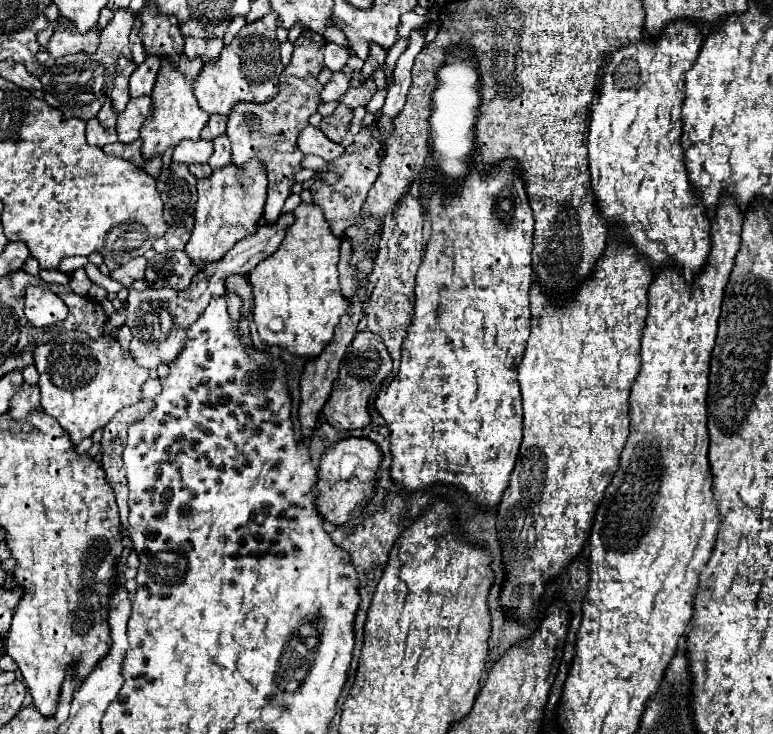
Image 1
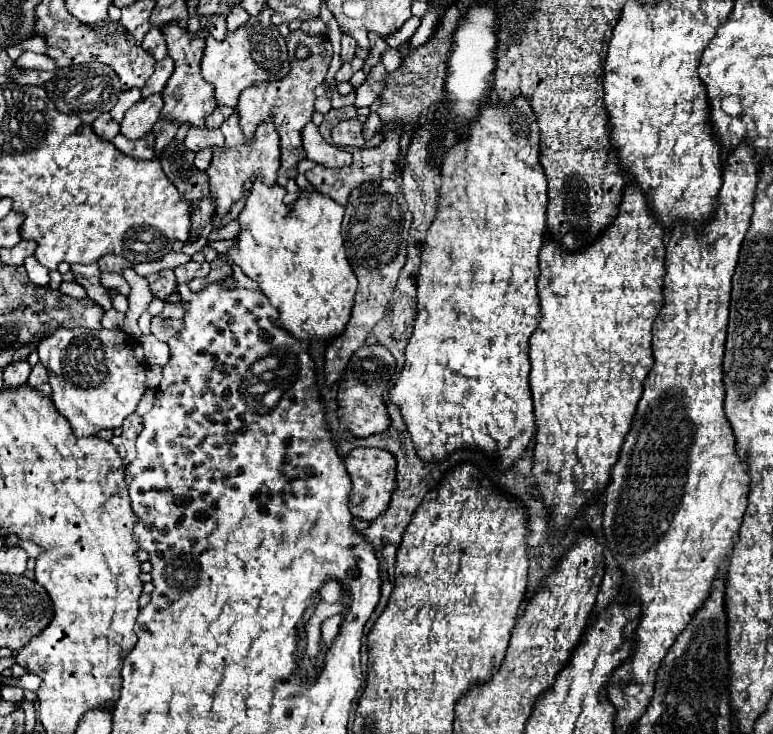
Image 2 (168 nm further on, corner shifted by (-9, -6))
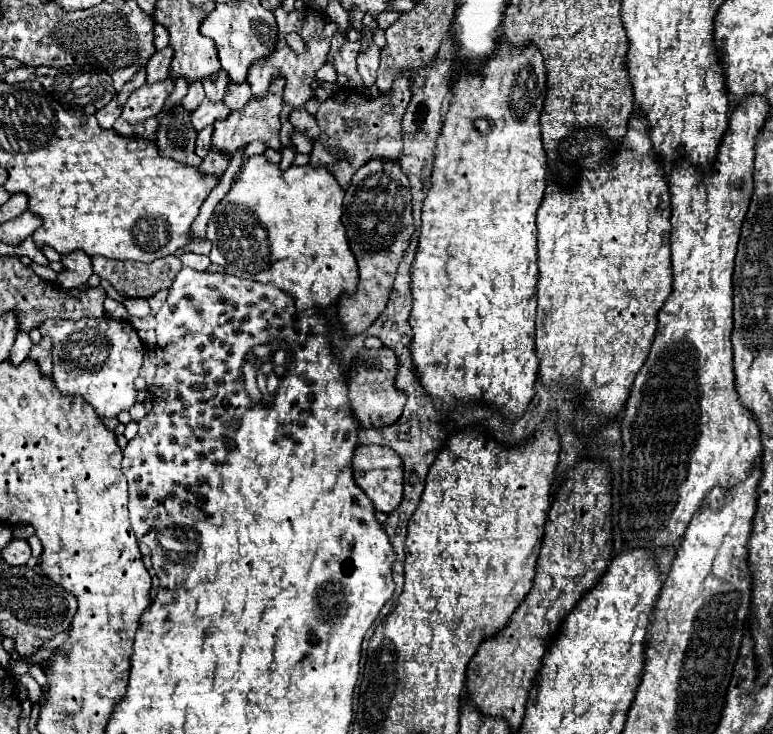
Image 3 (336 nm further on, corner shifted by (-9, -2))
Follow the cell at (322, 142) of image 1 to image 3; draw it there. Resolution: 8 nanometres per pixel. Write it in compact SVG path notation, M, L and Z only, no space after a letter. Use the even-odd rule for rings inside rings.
M295 110L295 112L291 112L289 122L293 124L295 132L307 136L309 140L315 140L319 136L319 126L315 122L315 116L311 116L307 110Z

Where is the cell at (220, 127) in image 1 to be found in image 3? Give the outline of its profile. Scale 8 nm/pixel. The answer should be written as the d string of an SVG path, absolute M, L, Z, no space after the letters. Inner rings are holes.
M221 70L219 74L215 74L215 78L207 78L203 82L203 88L205 88L205 98L211 100L211 102L221 102L225 98L225 92L227 92L227 84L229 84L229 78L225 76L225 72Z

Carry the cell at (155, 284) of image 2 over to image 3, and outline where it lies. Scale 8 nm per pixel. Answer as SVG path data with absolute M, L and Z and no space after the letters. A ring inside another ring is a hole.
M181 250L151 264L131 262L131 260L123 262L123 260L95 256L93 272L109 280L123 298L149 298L157 290L171 286L175 274L179 274L179 270L183 268L179 258L181 258Z

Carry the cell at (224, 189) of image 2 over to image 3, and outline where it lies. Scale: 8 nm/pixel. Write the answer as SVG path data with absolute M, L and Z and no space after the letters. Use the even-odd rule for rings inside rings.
M275 80L269 88L269 94L263 100L251 98L249 104L241 112L229 114L225 120L217 120L213 124L215 130L213 130L213 138L211 138L211 150L227 154L229 158L233 158L241 148L245 148L251 142L263 142L267 148L279 150L281 148L279 114L283 108L283 86L285 86L285 80Z

